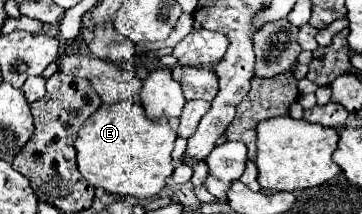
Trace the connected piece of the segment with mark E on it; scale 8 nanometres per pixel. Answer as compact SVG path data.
M120 100L118 104L102 104L78 130L78 136L74 140L76 148L76 164L78 172L96 188L104 188L110 194L120 196L134 196L134 198L152 198L156 196L164 184L166 178L172 176L172 150L174 150L176 132L170 128L168 120L150 120L144 114L144 108L140 102L134 100Z

